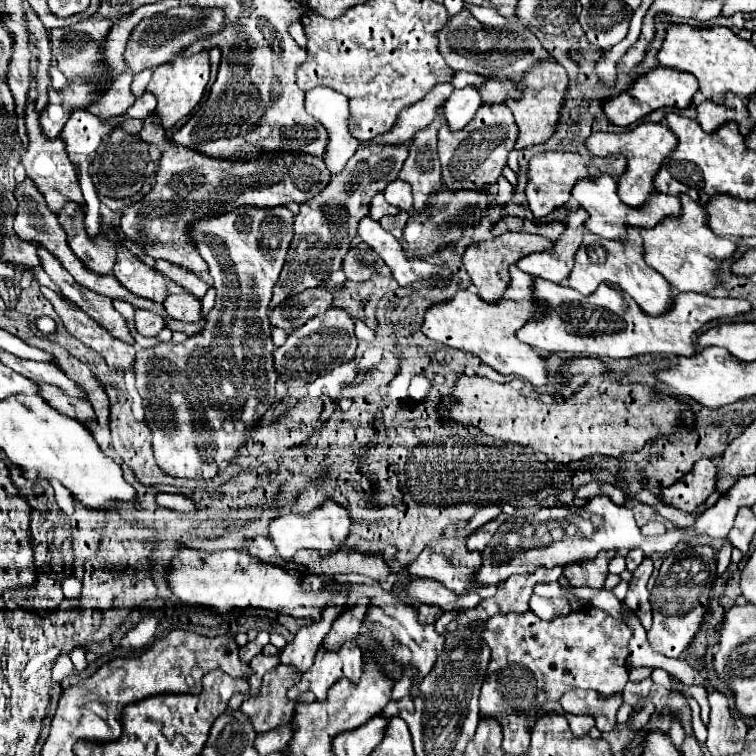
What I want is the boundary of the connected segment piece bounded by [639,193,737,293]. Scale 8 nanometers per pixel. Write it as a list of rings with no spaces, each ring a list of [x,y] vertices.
[[[679,195],[681,201],[681,215],[679,217],[665,217],[655,227],[639,227],[639,233],[643,237],[643,257],[649,267],[657,269],[671,285],[675,285],[679,291],[695,291],[695,293],[707,293],[717,285],[715,269],[719,259],[727,259],[733,255],[737,243],[715,235],[707,227],[707,213],[705,209],[691,201],[687,195]]]

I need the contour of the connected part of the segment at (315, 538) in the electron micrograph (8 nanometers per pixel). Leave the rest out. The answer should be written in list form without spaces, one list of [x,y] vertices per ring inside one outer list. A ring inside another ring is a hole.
[[[325,499],[319,507],[315,507],[309,513],[283,513],[279,511],[277,519],[271,519],[269,523],[269,539],[271,543],[277,547],[279,555],[283,559],[291,559],[295,555],[295,551],[299,549],[319,549],[321,555],[331,553],[331,551],[339,551],[339,547],[343,545],[345,537],[349,535],[351,529],[351,519],[345,507],[341,507],[339,503],[335,503],[333,499]]]

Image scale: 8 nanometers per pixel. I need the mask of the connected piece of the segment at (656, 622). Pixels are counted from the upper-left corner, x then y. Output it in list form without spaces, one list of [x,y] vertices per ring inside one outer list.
[[[653,611],[653,624],[647,637],[655,651],[667,657],[679,657],[695,633],[699,631],[703,621],[703,611],[689,611],[685,615],[663,615]]]

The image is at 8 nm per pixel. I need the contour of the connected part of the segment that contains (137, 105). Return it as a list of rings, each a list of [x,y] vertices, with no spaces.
[[[145,92],[141,97],[137,98],[135,103],[127,110],[125,117],[145,119],[151,114],[157,105],[155,96],[149,92]]]

